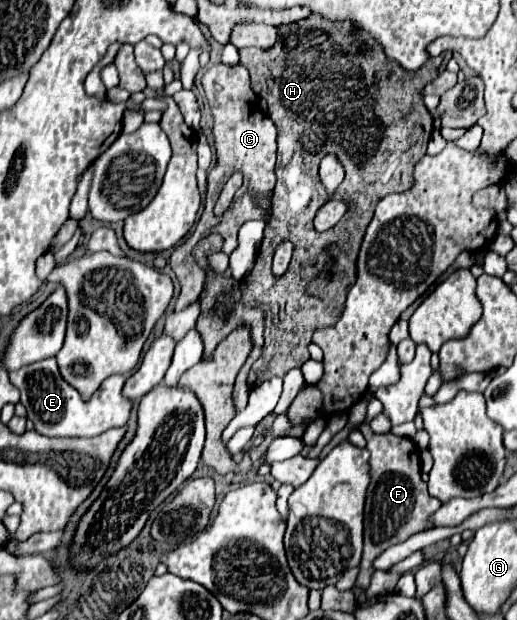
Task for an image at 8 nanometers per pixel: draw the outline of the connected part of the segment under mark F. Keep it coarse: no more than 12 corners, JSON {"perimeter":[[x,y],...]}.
{"perimeter":[[358,425],[370,451],[364,553],[372,561],[428,529],[440,503],[420,477],[418,447]]}

